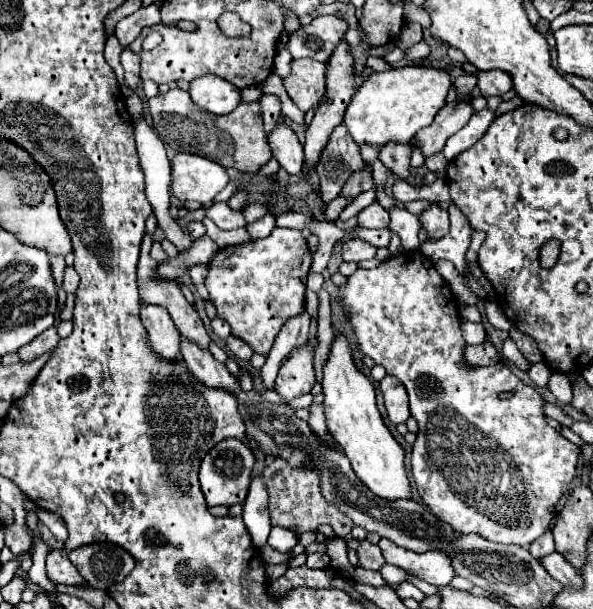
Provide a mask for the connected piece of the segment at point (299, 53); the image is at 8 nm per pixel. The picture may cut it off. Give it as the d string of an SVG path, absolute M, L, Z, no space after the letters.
M315 16L311 24L295 30L287 42L293 58L313 58L327 62L333 48L347 32L347 22L335 16Z

